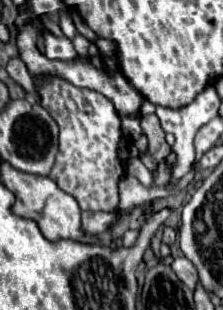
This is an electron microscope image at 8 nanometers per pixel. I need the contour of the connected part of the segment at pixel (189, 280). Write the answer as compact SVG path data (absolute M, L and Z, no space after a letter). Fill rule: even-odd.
M176 257L170 267L172 267L172 271L176 273L176 277L178 277L188 289L194 291L196 283L198 283L198 273L196 273L194 265L192 265L186 257Z

